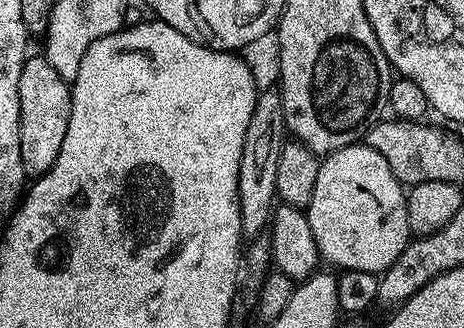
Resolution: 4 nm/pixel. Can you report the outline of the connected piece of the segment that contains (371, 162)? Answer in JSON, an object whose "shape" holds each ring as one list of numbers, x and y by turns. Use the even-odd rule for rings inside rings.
{"shape":[[355,144,333,150,321,159,316,176,316,188,312,188,312,200,306,210,312,224,312,236,316,236,319,255,326,258,339,271,359,270,381,275,404,252,412,240,408,216,406,215,406,194,402,183,392,176,388,160,370,146]]}

